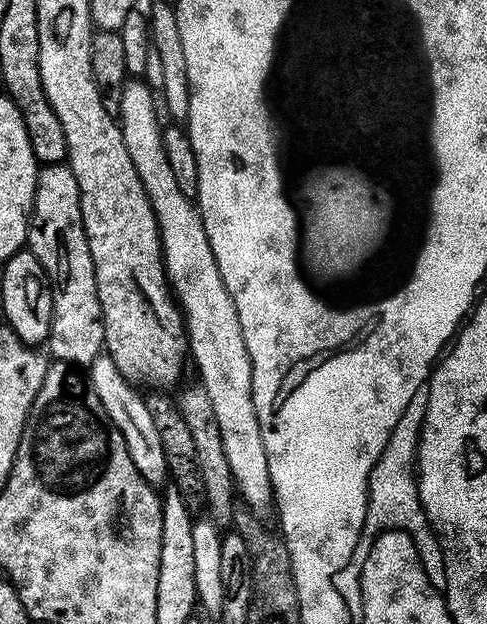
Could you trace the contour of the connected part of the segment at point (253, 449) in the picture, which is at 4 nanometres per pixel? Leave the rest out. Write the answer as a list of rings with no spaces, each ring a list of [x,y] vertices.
[[[139,78],[128,79],[122,90],[120,112],[118,114],[121,133],[127,154],[131,154],[131,162],[139,174],[145,187],[147,198],[153,207],[157,219],[157,228],[161,231],[161,254],[165,258],[165,270],[169,277],[175,299],[183,313],[185,331],[187,333],[187,352],[197,363],[199,383],[207,390],[207,398],[211,398],[211,407],[215,410],[215,419],[219,421],[219,438],[223,438],[223,451],[227,454],[227,462],[231,462],[231,474],[236,495],[246,509],[258,514],[272,509],[275,504],[273,483],[267,466],[267,450],[263,446],[263,434],[259,426],[259,418],[255,414],[253,401],[253,367],[247,354],[247,346],[243,342],[243,330],[239,326],[239,314],[235,310],[235,302],[219,274],[219,266],[215,262],[215,254],[211,250],[211,242],[207,238],[207,230],[201,221],[201,213],[194,201],[175,183],[175,173],[171,170],[171,162],[167,162],[167,154],[162,148],[162,125],[159,126],[156,95],[146,82]]]

